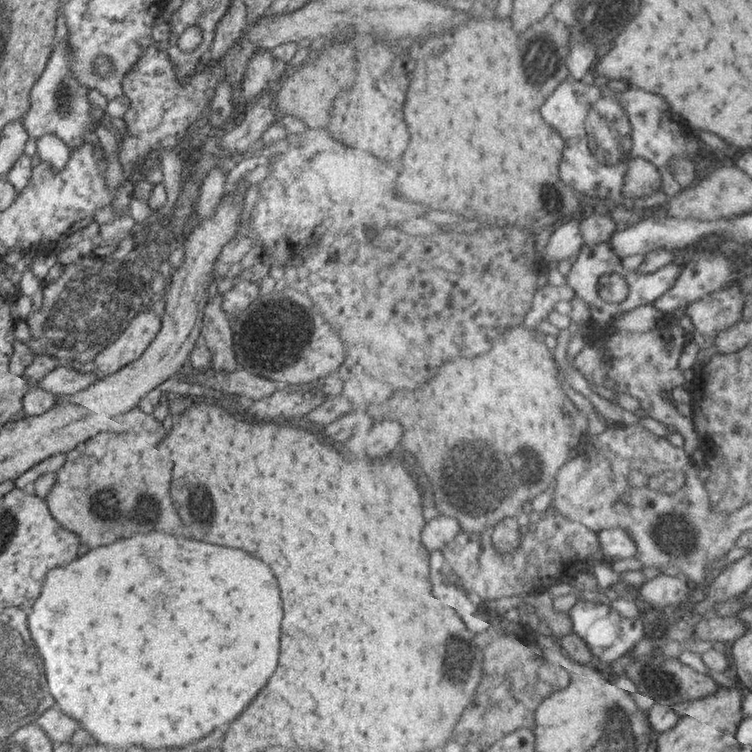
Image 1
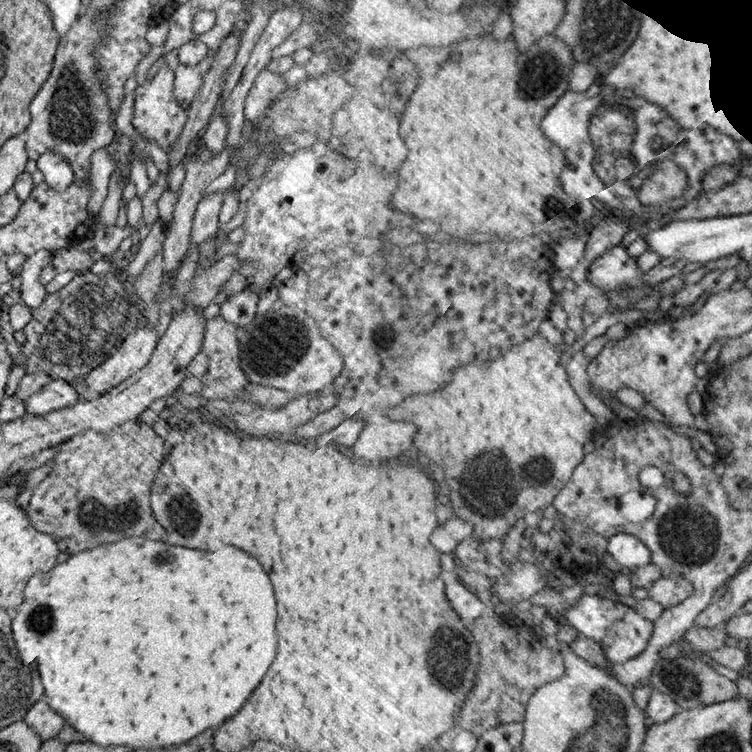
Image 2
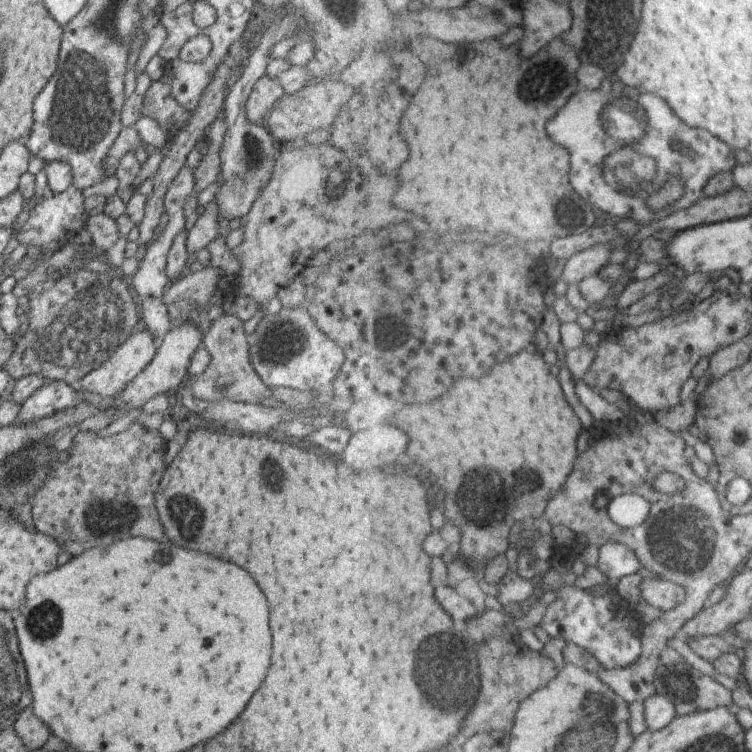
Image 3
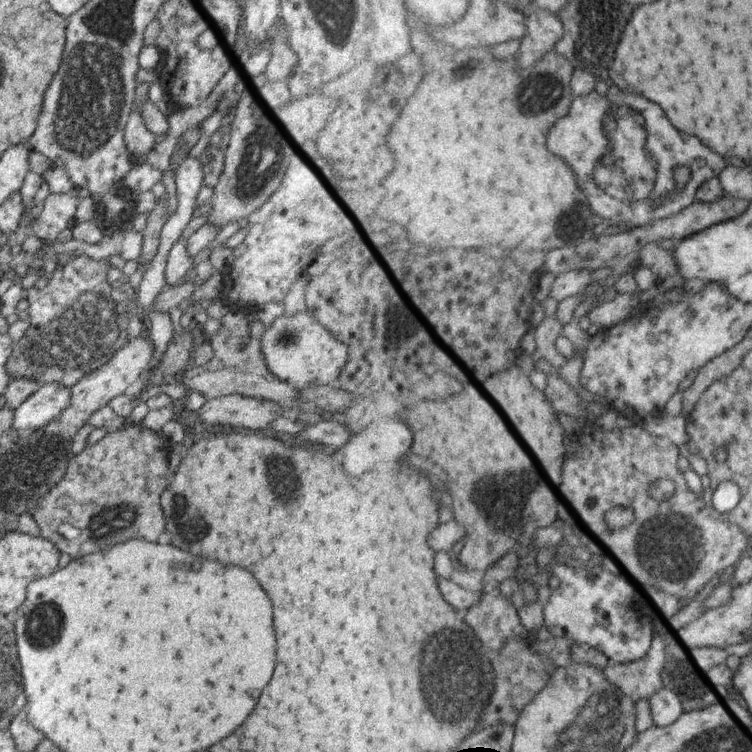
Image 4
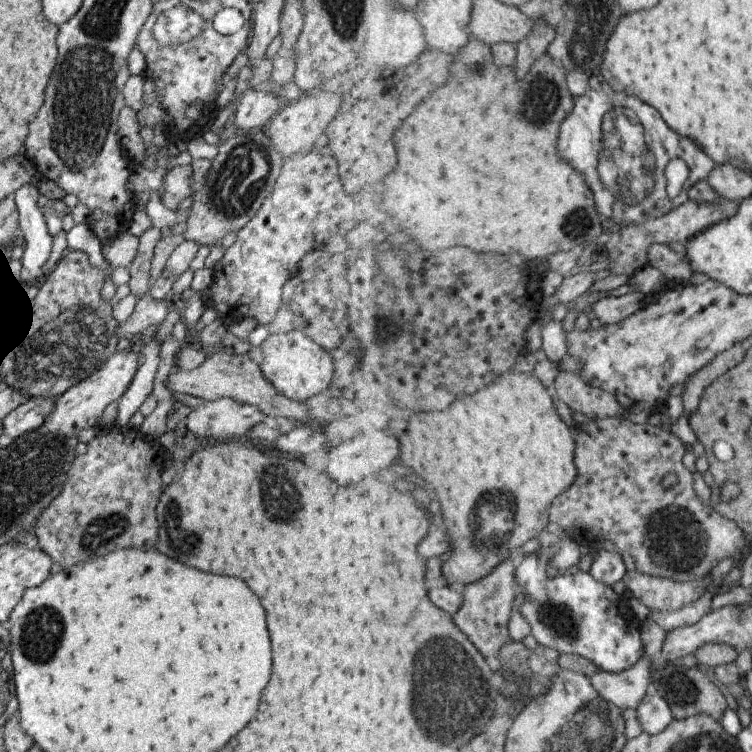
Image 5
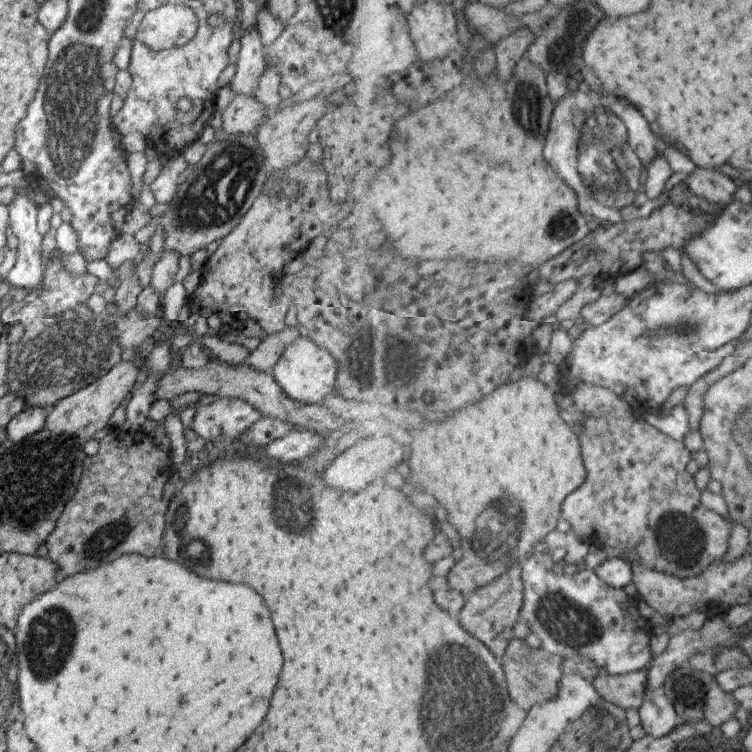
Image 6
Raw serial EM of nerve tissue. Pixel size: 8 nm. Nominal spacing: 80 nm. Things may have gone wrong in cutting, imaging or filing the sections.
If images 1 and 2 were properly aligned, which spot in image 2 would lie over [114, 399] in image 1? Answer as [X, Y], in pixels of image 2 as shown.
[117, 408]

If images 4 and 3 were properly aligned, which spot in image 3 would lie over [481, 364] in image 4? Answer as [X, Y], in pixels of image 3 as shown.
[492, 356]

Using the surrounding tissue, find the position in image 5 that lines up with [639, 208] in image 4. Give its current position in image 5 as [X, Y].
[643, 205]

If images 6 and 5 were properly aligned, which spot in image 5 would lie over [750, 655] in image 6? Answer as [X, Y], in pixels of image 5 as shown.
[741, 655]

